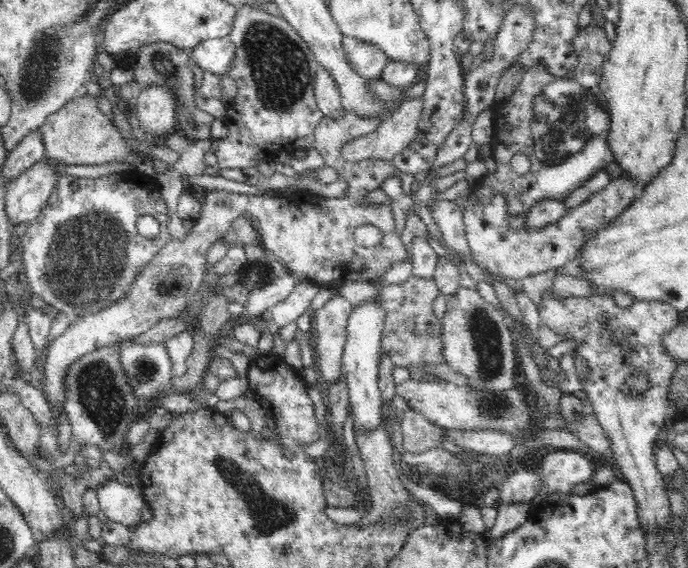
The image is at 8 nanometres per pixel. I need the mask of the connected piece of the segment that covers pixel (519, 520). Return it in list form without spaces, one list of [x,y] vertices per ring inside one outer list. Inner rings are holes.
[[[516,502],[516,504],[499,504],[494,526],[489,529],[487,528],[484,532],[484,535],[487,537],[487,545],[489,547],[493,546],[496,539],[501,538],[506,533],[524,524],[528,518],[530,509],[529,503]]]

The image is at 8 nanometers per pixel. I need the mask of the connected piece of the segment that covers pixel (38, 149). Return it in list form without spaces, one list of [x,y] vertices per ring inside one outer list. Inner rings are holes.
[[[38,129],[30,132],[17,145],[10,154],[7,154],[4,168],[2,168],[4,180],[7,181],[18,178],[29,167],[32,167],[45,158],[46,152],[42,140],[42,133]]]

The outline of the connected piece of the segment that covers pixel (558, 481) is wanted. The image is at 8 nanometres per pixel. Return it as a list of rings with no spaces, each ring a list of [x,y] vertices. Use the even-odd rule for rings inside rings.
[[[563,449],[544,456],[538,469],[541,480],[540,494],[543,497],[554,492],[570,494],[574,486],[590,481],[595,471],[590,459],[591,457],[584,453]]]

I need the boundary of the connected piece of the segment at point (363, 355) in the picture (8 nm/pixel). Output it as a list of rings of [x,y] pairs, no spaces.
[[[378,299],[372,302],[364,302],[360,306],[354,306],[348,316],[348,336],[343,348],[343,369],[346,372],[346,382],[349,390],[349,401],[353,426],[361,432],[377,430],[382,422],[383,398],[378,386],[379,362],[381,357],[381,336],[386,311],[381,308]]]

